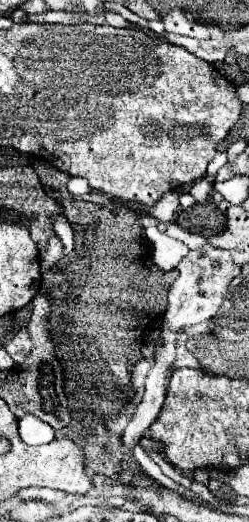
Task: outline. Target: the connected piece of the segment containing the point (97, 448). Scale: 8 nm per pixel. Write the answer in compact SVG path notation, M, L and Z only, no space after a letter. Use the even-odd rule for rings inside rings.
M97 424L95 438L87 438L87 474L89 478L93 474L105 474L111 482L121 484L117 478L117 464L125 460L121 450L121 438L113 432L109 432L105 426Z

